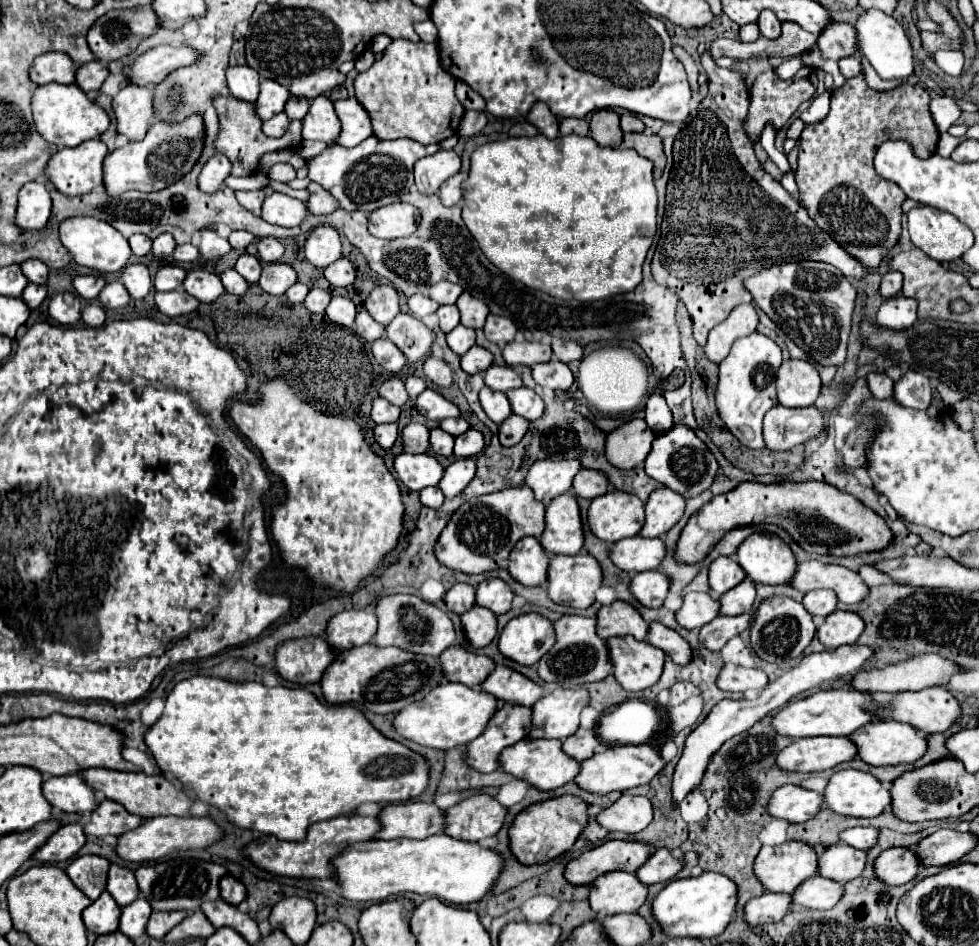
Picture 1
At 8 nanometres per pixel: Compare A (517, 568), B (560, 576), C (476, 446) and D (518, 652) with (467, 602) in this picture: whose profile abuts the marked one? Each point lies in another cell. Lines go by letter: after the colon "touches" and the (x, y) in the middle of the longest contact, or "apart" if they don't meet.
A: apart
B: apart
C: apart
D: apart

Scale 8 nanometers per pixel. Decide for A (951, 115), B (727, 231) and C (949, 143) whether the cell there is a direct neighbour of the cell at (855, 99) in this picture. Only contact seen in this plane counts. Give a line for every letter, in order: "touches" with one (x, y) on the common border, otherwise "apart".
A: touches (932, 116)
B: touches (835, 240)
C: touches (937, 143)

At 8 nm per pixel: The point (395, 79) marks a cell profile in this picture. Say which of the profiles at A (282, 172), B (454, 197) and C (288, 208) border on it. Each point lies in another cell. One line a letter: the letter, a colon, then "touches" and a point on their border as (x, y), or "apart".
A: apart
B: apart
C: apart

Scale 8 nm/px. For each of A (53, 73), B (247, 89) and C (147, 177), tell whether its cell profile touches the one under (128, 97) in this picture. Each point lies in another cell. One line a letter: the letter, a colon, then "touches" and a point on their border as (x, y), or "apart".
A: apart
B: apart
C: touches (144, 136)

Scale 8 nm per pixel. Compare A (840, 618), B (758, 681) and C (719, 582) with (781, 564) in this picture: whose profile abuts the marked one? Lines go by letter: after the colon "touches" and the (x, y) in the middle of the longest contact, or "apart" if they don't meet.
A: apart
B: apart
C: touches (740, 566)

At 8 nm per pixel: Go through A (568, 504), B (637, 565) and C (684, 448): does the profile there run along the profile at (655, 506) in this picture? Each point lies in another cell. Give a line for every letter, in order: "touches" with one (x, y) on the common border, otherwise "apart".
A: apart
B: touches (650, 537)
C: touches (674, 491)

